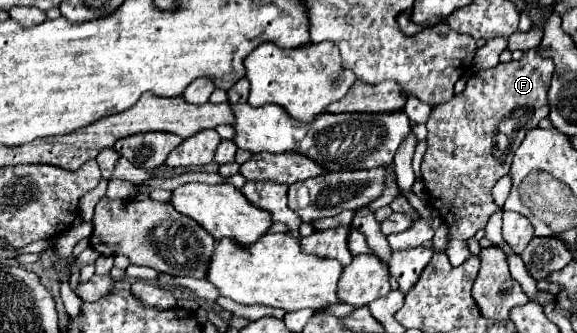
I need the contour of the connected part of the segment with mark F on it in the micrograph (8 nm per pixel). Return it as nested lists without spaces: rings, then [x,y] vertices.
[[[529,49],[519,61],[499,63],[493,69],[477,71],[467,81],[467,87],[463,93],[455,95],[443,107],[433,107],[433,113],[427,121],[427,151],[421,163],[421,177],[431,197],[429,205],[439,209],[443,223],[449,225],[449,245],[445,253],[451,265],[457,267],[471,257],[465,241],[473,237],[475,231],[483,229],[489,215],[497,211],[497,205],[493,203],[493,197],[491,197],[491,187],[503,175],[509,173],[513,151],[521,145],[521,139],[525,137],[525,133],[537,127],[539,121],[549,115],[547,89],[551,83],[553,69],[555,65],[551,59],[543,59],[541,55],[537,55],[537,49]]]

